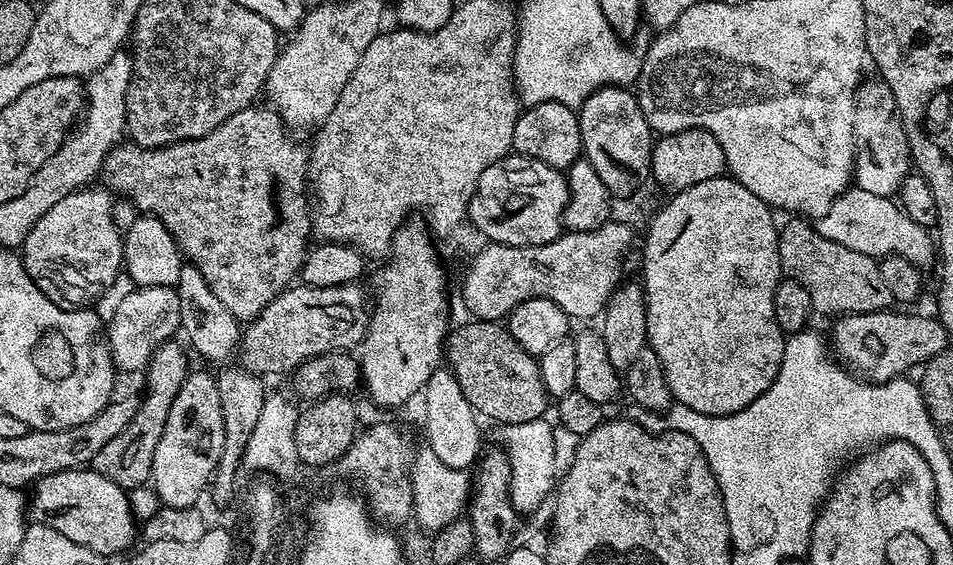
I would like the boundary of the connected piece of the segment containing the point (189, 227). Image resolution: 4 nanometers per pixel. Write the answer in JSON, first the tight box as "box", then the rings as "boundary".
{"box":[99,106,313,322],"boundary":[[[249,106],[238,110],[238,114],[226,118],[226,122],[222,122],[222,126],[210,130],[210,134],[206,134],[202,138],[168,144],[165,148],[144,148],[141,144],[121,142],[110,150],[107,158],[104,159],[104,167],[101,168],[99,175],[103,187],[109,193],[115,194],[117,197],[129,198],[140,214],[153,216],[164,223],[166,230],[170,230],[170,234],[176,240],[176,245],[180,247],[183,259],[187,263],[193,264],[198,270],[202,270],[202,276],[206,278],[206,282],[210,282],[210,290],[214,290],[214,295],[221,300],[222,306],[226,306],[226,310],[230,310],[230,314],[234,314],[234,318],[241,322],[253,320],[255,316],[262,314],[262,310],[266,310],[268,303],[299,277],[300,267],[304,265],[304,258],[308,255],[310,247],[308,236],[313,235],[312,213],[306,210],[309,149],[305,145],[303,148],[292,137],[295,135],[290,134],[289,129],[285,128],[275,108],[271,106],[256,107]]]}

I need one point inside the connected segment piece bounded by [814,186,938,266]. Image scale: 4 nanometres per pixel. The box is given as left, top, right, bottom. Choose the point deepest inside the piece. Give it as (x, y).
(875, 225)

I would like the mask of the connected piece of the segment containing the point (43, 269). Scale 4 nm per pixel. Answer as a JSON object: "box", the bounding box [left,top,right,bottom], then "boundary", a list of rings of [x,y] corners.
{"box":[22,186,124,306],"boundary":[[[85,186],[66,194],[30,230],[22,249],[26,274],[55,304],[88,306],[119,276],[124,262],[122,233],[111,218],[113,197],[103,187]]]}

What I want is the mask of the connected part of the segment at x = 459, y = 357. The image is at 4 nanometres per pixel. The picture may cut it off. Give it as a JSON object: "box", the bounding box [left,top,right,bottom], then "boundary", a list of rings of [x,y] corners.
{"box":[446,318,550,426],"boundary":[[[475,318],[469,319],[469,321],[469,324],[464,324],[461,328],[453,327],[449,331],[446,341],[447,367],[456,376],[466,401],[481,417],[489,416],[490,419],[497,420],[500,426],[541,419],[547,408],[549,411],[550,397],[542,382],[539,359],[531,356],[526,350],[522,350],[522,346],[518,346],[518,342],[514,342],[514,338],[503,323]]]}

